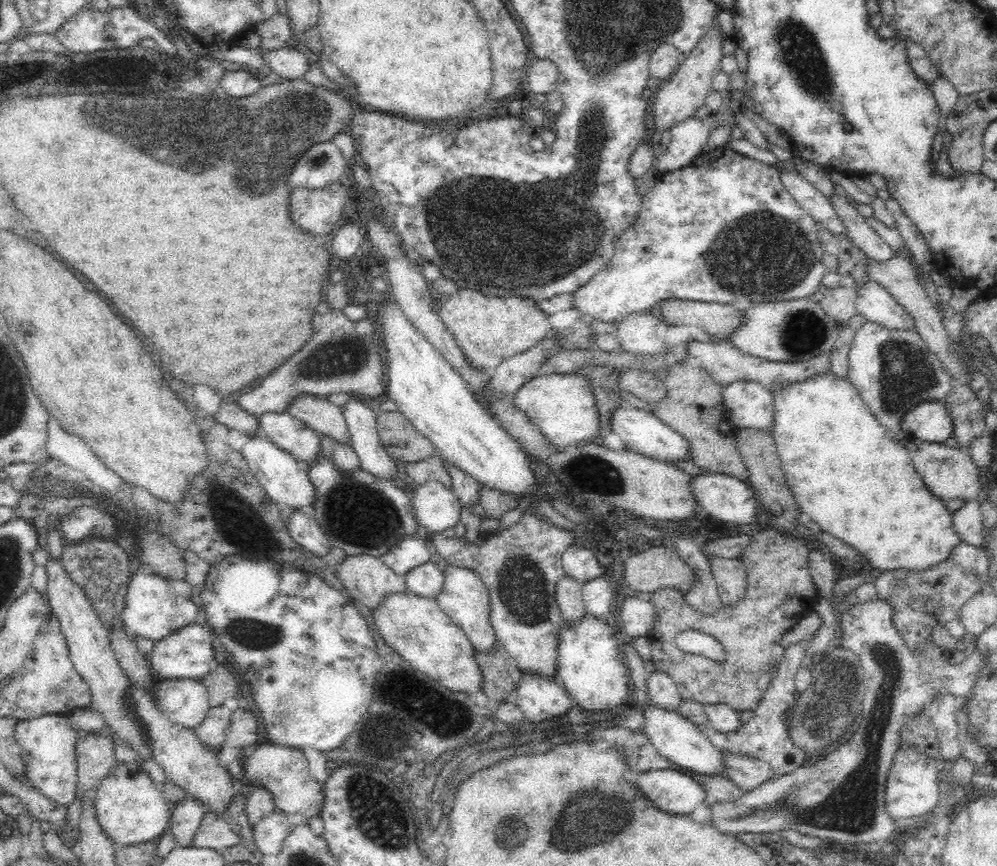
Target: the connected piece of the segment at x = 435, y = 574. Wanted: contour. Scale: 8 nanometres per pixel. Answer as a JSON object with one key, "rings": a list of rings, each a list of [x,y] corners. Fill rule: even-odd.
{"rings":[[[431,561],[424,562],[420,566],[414,566],[412,570],[404,574],[405,585],[408,591],[420,596],[435,598],[442,588],[444,575]]]}

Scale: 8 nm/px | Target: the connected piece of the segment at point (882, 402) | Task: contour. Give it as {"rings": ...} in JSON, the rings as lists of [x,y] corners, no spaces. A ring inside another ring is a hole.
{"rings":[[[870,321],[864,322],[854,332],[852,346],[848,352],[847,379],[858,389],[864,405],[878,423],[890,430],[896,439],[904,444],[909,440],[901,428],[901,419],[906,412],[924,400],[943,401],[953,387],[952,378],[942,368],[942,363],[936,359],[934,353],[930,352],[916,329],[887,329],[882,324]]]}

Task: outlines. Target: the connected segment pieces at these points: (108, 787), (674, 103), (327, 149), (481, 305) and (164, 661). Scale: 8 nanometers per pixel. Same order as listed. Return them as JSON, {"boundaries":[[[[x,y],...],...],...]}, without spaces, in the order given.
{"boundaries":[[[[140,763],[118,765],[112,773],[100,780],[94,789],[96,821],[104,834],[117,846],[125,847],[148,840],[158,840],[169,828],[171,805],[162,791],[156,789],[150,775],[140,767]]],[[[718,24],[710,27],[710,30],[700,39],[699,44],[695,46],[692,54],[682,62],[670,78],[663,81],[660,92],[655,95],[654,102],[650,104],[650,113],[656,132],[671,130],[679,122],[694,116],[694,112],[705,104],[705,98],[712,89],[712,78],[716,72],[721,71],[722,42],[725,38]]],[[[324,141],[310,146],[310,148],[300,155],[300,158],[293,163],[292,170],[286,176],[286,183],[290,190],[293,188],[307,188],[320,190],[338,182],[345,173],[347,161],[336,147],[334,141]]],[[[470,288],[456,289],[438,304],[440,312],[438,316],[450,335],[456,339],[458,349],[462,351],[464,359],[478,371],[492,370],[500,365],[503,360],[516,356],[530,350],[533,346],[540,344],[552,332],[550,323],[546,319],[547,314],[536,307],[536,302],[530,299],[522,299],[512,295],[498,297],[482,294]]],[[[199,620],[194,623],[179,628],[164,636],[162,640],[155,641],[152,652],[147,656],[150,664],[164,679],[200,679],[212,668],[214,647],[212,646],[211,630],[204,621]]]]}

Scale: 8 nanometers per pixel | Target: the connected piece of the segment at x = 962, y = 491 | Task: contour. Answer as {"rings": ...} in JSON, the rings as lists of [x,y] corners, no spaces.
{"rings":[[[922,442],[918,444],[918,450],[911,454],[914,467],[926,484],[928,490],[936,498],[946,503],[949,500],[976,499],[981,491],[981,475],[978,466],[971,460],[971,455],[960,452],[958,448],[944,447],[941,443],[930,444]]]}

